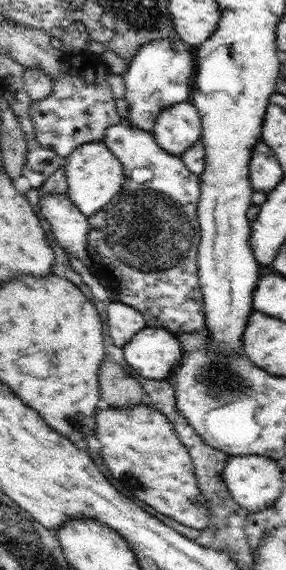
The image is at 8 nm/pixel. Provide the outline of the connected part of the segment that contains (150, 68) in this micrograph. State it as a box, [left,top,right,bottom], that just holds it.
[123,36,194,131]

